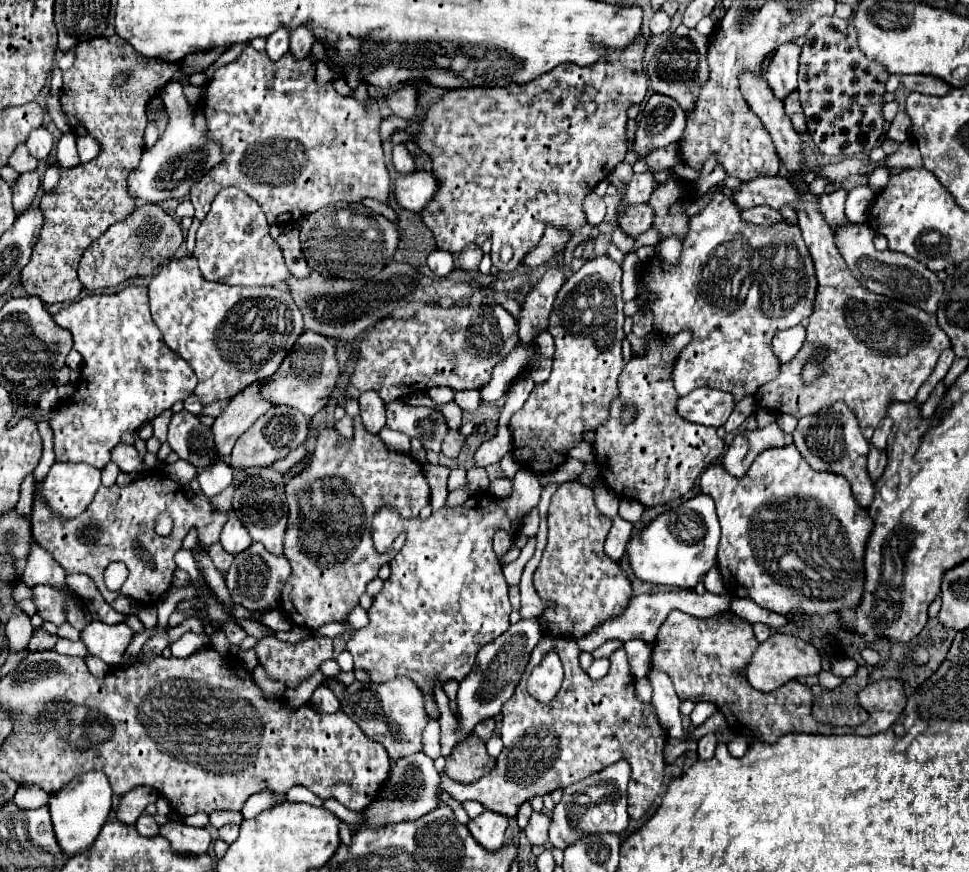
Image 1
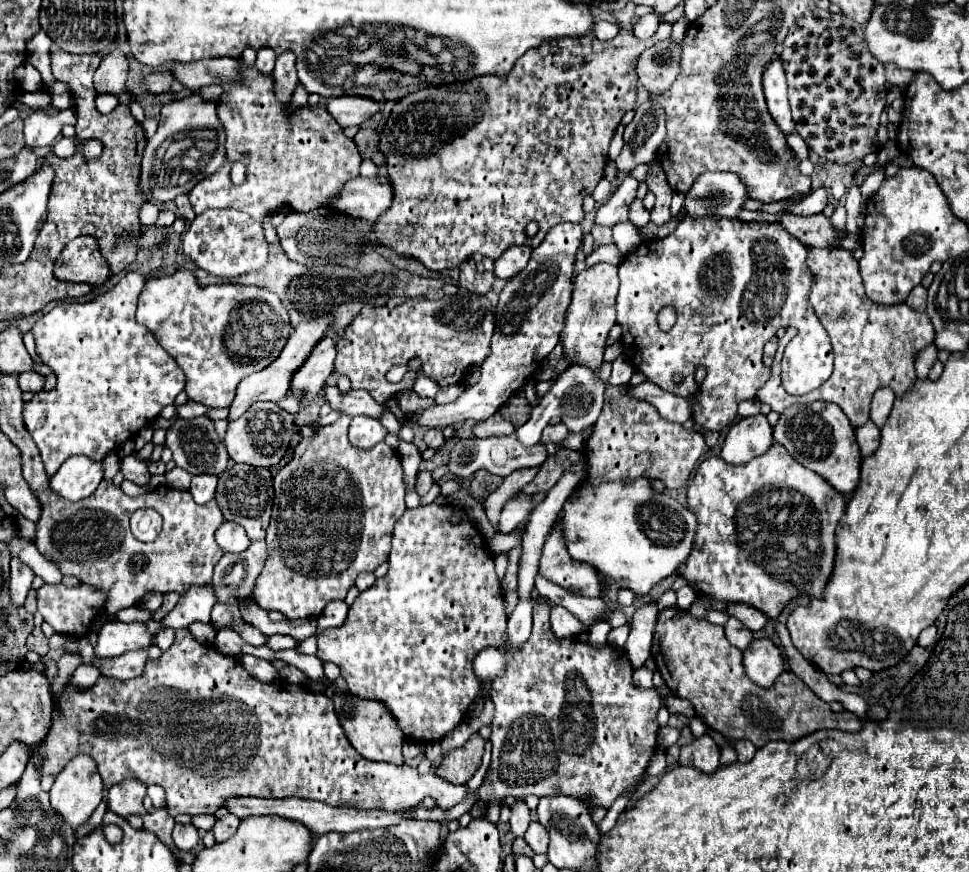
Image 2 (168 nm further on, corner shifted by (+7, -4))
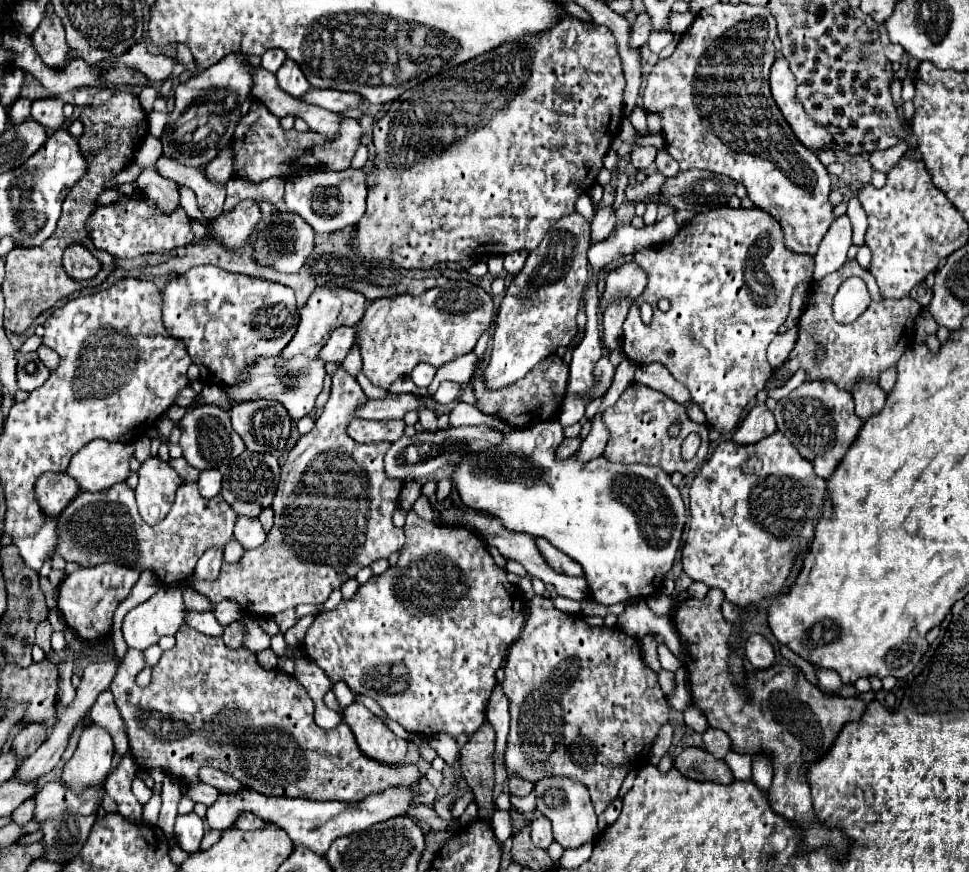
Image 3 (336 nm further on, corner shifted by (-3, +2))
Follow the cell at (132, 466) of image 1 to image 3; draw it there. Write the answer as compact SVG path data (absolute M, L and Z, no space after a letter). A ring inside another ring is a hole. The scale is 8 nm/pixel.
M150 457L138 471L140 483L136 487L136 501L140 517L148 525L160 523L170 511L174 493L182 485L180 475L158 457Z

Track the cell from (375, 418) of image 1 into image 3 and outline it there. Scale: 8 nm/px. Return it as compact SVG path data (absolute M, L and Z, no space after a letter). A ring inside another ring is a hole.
M354 419L348 425L348 435L356 443L376 443L376 441L394 441L404 435L404 421L370 421Z

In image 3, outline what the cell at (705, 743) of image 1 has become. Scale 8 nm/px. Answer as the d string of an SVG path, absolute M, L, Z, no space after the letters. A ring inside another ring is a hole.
M684 749L676 761L674 767L680 769L680 773L684 773L690 779L698 779L698 781L716 781L716 783L732 783L732 775L730 769L726 767L726 761L712 757L708 751L702 749Z

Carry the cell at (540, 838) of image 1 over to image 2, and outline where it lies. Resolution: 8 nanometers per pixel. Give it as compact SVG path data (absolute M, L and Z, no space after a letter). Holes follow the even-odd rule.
M516 799L510 805L510 827L512 827L512 833L516 837L522 837L524 829L528 829L528 823L530 823L530 809L528 809L524 799Z

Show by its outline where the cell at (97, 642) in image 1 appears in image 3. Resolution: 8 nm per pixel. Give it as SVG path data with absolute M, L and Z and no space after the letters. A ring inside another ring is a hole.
M182 585L174 587L160 587L156 595L152 595L148 601L140 603L138 607L130 609L122 621L122 635L128 645L128 649L144 651L150 645L156 645L160 637L174 635L180 625L184 625L184 601L182 601Z

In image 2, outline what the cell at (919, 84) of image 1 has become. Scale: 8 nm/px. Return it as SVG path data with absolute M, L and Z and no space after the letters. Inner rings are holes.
M886 63L886 79L892 83L892 85L904 85L904 83L910 83L914 73L912 71L904 71L904 69L898 69L894 63Z

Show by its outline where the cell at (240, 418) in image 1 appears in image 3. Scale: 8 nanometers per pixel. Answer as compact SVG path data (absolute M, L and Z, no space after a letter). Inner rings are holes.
M318 287L318 291L314 291L308 299L308 303L300 309L300 323L298 323L298 331L294 335L294 339L286 345L286 349L282 351L284 359L292 359L294 355L302 353L304 357L318 357L320 349L326 345L326 339L330 339L330 331L342 327L342 325L356 325L358 319L362 319L366 309L366 299L350 289L324 289Z

